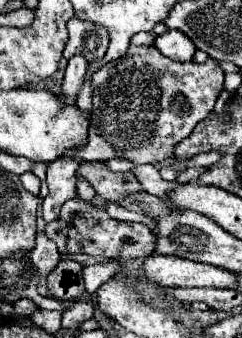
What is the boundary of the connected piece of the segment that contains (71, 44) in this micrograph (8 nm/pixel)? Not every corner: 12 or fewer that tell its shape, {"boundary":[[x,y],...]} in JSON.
{"boundary":[[73,17],[67,23],[65,59],[89,63],[105,57],[105,29]]}

